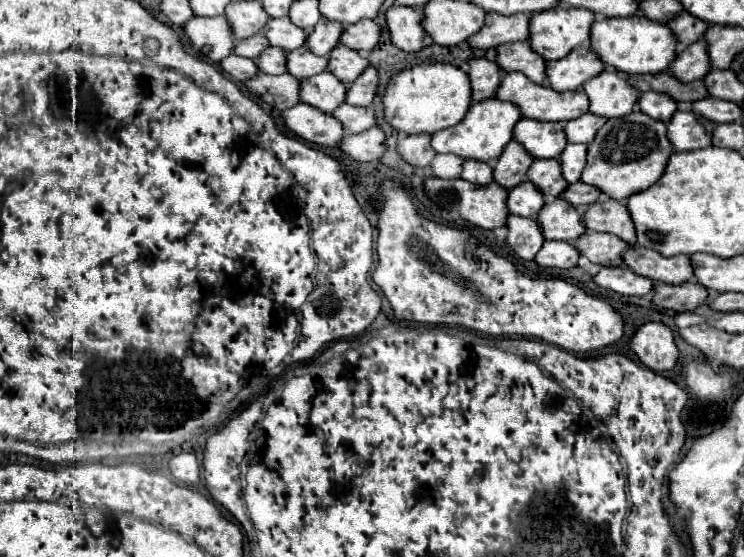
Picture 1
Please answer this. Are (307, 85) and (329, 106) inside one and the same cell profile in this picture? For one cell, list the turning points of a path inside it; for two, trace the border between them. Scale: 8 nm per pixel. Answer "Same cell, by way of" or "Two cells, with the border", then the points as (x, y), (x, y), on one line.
Same cell, by way of (322, 104)

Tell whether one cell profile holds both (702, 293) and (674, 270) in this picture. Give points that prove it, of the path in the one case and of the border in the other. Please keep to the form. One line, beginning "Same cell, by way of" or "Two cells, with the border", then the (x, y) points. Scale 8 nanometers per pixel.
Two cells, with the border (655, 283), (663, 282), (666, 284), (678, 285), (684, 282), (695, 280)

